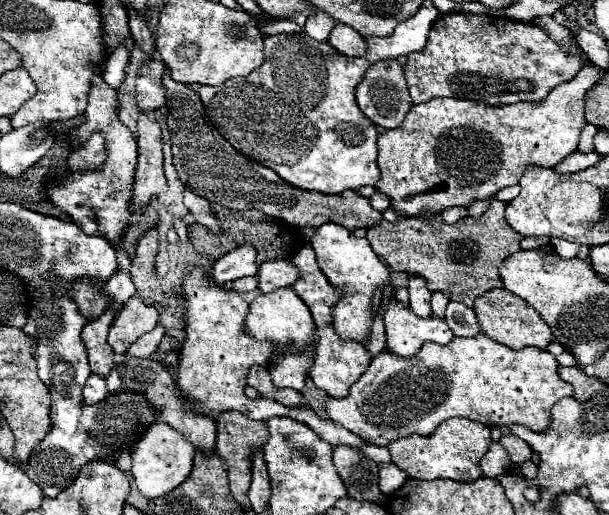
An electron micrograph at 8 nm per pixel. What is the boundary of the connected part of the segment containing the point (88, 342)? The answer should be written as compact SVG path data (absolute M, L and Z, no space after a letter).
M105 308L105 312L93 322L87 322L81 332L81 340L89 354L91 372L97 372L97 374L101 372L103 376L107 376L115 364L115 354L107 342L107 332L113 318L115 318L115 312L111 312L111 308Z

